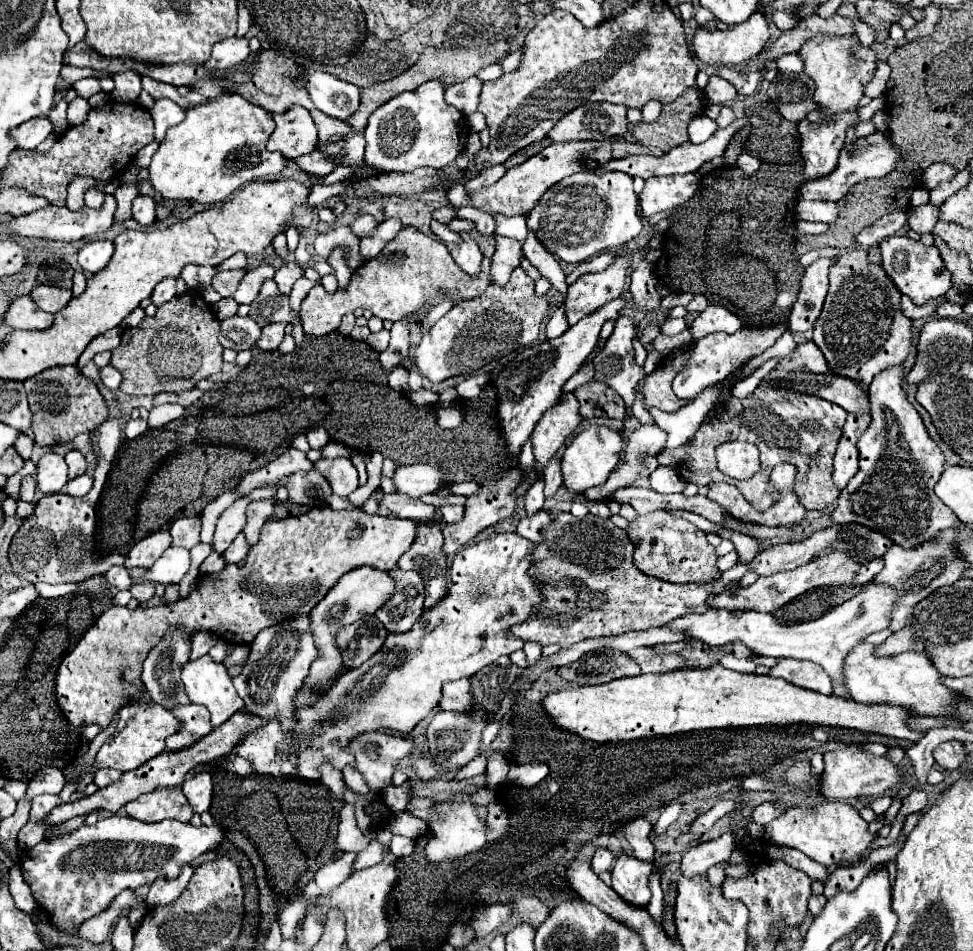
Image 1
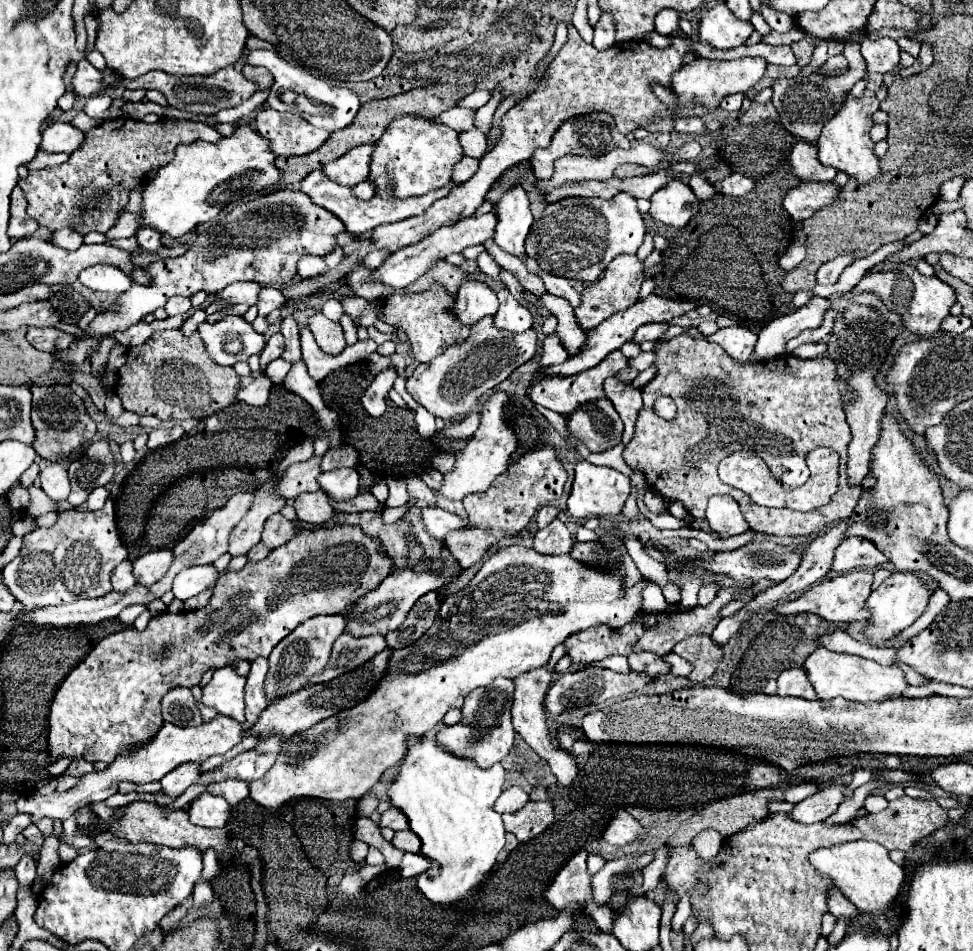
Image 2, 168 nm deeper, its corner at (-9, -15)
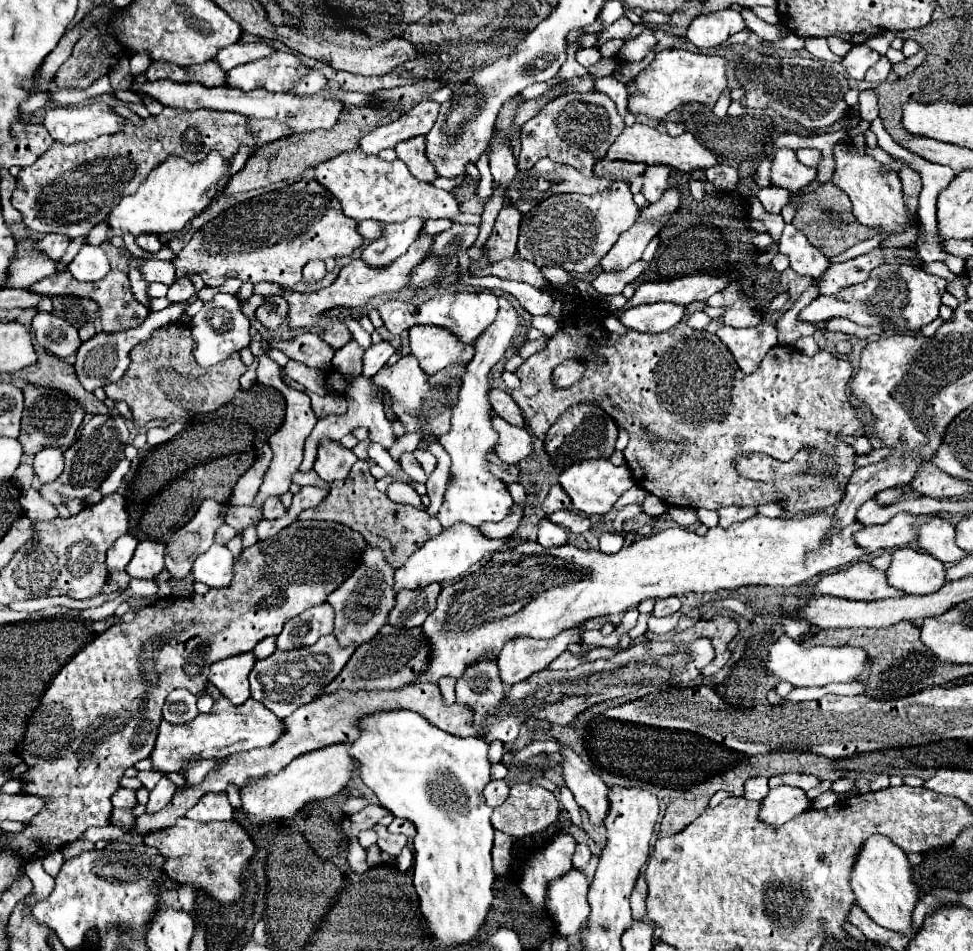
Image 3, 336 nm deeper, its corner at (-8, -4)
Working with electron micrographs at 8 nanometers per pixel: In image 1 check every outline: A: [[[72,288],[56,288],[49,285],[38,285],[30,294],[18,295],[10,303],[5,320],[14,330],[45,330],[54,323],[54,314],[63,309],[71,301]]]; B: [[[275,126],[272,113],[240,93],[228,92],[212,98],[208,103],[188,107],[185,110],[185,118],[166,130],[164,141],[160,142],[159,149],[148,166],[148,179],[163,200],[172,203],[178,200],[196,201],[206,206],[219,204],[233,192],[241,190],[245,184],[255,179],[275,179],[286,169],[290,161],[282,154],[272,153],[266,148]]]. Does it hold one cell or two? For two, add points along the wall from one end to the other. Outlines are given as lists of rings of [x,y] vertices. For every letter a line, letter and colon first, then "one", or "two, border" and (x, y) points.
A: two, border (30, 294), (29, 296), (37, 305), (44, 311), (53, 314)
B: one

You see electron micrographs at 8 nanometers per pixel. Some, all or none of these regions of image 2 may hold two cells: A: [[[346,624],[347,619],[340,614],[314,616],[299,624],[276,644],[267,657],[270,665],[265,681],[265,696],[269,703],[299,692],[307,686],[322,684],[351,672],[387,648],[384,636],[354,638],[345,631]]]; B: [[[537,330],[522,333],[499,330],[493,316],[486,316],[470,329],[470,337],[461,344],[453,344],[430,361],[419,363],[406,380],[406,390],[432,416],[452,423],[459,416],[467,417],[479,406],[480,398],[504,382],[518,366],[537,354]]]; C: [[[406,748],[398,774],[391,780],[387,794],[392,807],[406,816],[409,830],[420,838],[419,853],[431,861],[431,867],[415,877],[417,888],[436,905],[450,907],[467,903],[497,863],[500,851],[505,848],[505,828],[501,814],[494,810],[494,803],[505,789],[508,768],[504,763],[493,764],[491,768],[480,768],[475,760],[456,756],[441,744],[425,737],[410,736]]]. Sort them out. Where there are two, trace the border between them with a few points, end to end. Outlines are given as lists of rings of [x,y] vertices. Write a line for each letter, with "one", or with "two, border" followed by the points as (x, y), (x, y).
A: two, border (344, 630), (334, 640), (325, 668), (316, 673), (306, 683), (307, 685)
B: one
C: one

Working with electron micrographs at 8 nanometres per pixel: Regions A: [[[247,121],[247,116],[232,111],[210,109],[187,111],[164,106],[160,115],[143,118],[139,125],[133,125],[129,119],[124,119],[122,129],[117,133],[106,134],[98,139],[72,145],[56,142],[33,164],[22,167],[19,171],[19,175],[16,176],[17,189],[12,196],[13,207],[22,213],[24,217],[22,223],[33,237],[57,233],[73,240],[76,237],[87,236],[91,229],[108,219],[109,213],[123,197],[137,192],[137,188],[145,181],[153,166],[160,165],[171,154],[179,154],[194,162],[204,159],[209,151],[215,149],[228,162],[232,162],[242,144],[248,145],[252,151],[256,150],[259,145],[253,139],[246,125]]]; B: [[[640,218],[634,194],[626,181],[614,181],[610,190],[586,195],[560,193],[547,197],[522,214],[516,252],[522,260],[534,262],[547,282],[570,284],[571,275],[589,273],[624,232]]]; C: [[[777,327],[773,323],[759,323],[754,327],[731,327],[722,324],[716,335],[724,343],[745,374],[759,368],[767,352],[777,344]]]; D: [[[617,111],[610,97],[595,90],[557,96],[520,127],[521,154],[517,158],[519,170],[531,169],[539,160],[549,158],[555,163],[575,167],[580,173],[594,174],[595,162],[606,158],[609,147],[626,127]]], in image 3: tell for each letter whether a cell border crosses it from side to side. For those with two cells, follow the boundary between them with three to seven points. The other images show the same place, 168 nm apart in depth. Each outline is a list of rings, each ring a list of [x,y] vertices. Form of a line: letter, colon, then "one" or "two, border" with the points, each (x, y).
A: one
B: two, border (539, 268), (542, 265), (556, 265), (564, 268), (571, 274)
C: one
D: one

